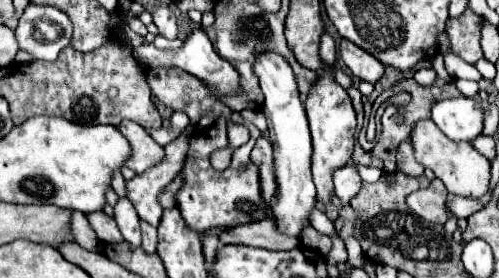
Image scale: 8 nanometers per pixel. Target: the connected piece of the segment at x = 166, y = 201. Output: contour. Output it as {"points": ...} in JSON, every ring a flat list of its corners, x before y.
{"points":[[175,177,163,191,161,191,161,195,159,195,159,203,161,203,161,207,163,209,169,209,169,207,175,207,175,199,173,199,173,195,175,195,175,191,179,189,179,183,181,183,181,179,179,177]]}

